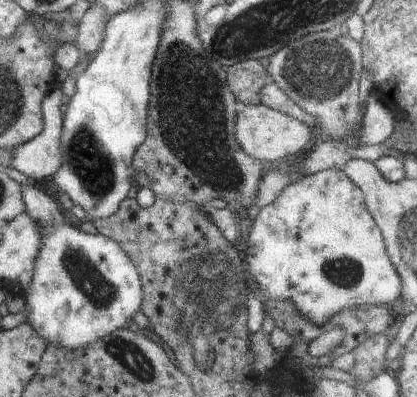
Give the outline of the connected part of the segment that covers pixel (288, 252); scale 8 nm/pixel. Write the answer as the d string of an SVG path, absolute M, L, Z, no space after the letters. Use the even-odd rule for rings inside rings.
M329 168L293 180L252 218L254 223L241 253L249 276L264 293L263 301L286 303L310 323L324 326L344 309L385 305L400 296L401 280L387 255L381 230L365 207L363 192L343 170Z

